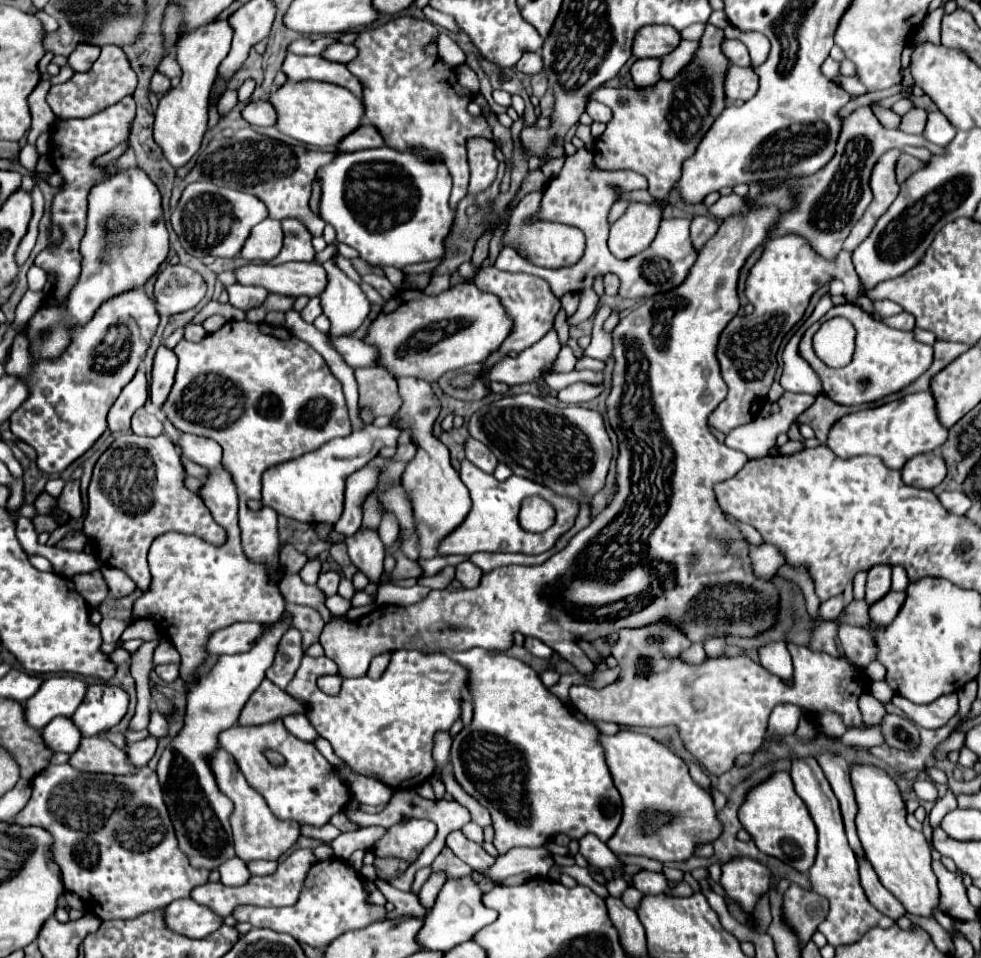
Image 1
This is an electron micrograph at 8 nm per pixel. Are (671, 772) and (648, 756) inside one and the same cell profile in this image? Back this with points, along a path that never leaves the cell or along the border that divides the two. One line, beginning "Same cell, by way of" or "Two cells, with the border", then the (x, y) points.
Same cell, by way of (660, 764)

